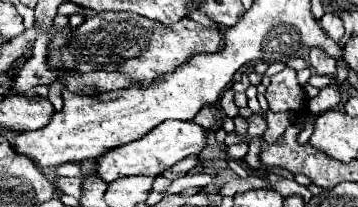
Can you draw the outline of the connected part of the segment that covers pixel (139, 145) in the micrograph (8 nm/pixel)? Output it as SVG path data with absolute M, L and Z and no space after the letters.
M163 121L147 133L145 137L131 141L129 145L121 145L111 149L99 159L99 175L103 181L111 183L117 177L123 175L147 175L147 177L157 177L165 169L173 167L177 161L191 153L199 153L207 145L207 131L201 125L195 125L193 121Z

